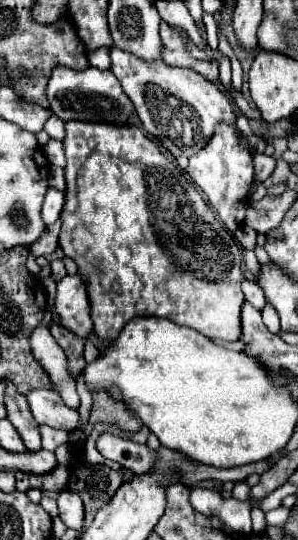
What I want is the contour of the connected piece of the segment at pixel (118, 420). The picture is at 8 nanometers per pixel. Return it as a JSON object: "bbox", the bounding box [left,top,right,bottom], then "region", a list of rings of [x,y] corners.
{"bbox":[91,393,143,433],"region":[[[97,393],[93,395],[93,411],[91,411],[91,425],[95,423],[109,423],[115,425],[119,429],[129,427],[129,433],[137,433],[143,423],[139,419],[135,419],[133,415],[129,415],[125,411],[125,405],[121,405],[119,401],[111,399],[107,393]]]}

